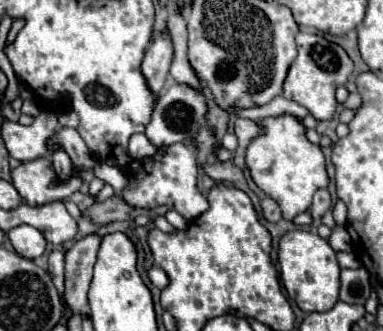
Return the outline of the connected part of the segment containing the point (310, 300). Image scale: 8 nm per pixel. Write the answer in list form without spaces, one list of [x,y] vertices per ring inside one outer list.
[[[305,230],[287,232],[279,242],[279,272],[289,298],[293,298],[303,312],[325,312],[339,300],[341,268],[337,264],[335,250],[319,234]]]

